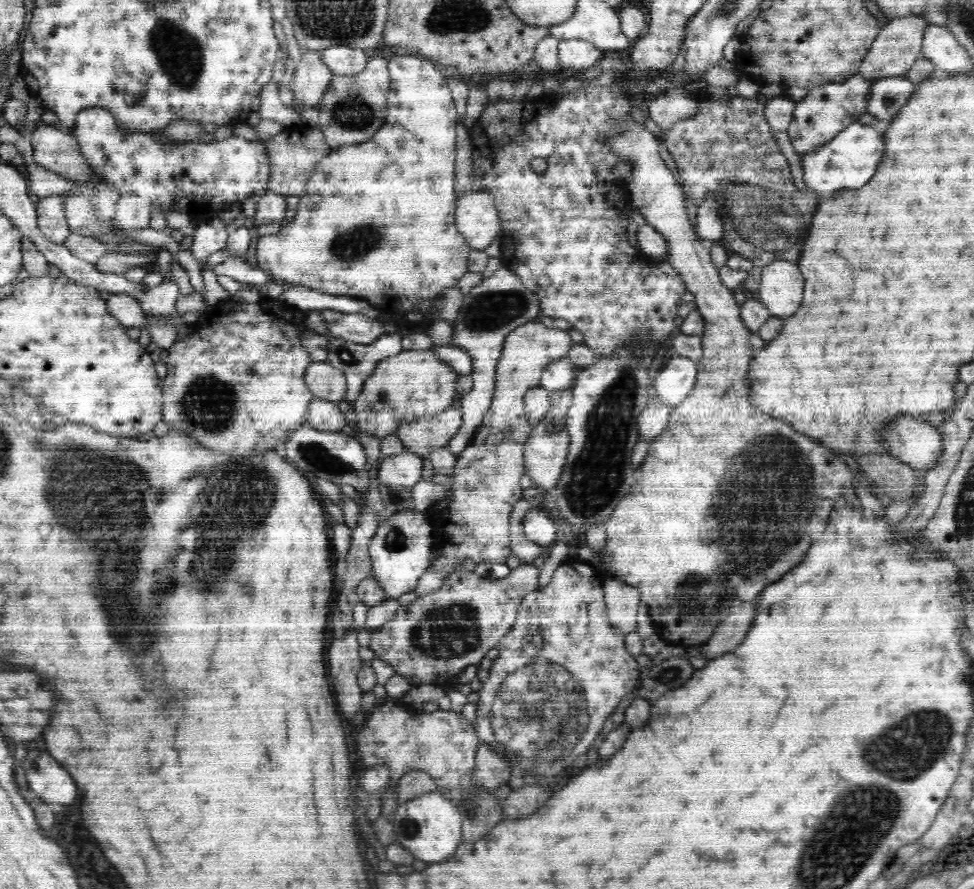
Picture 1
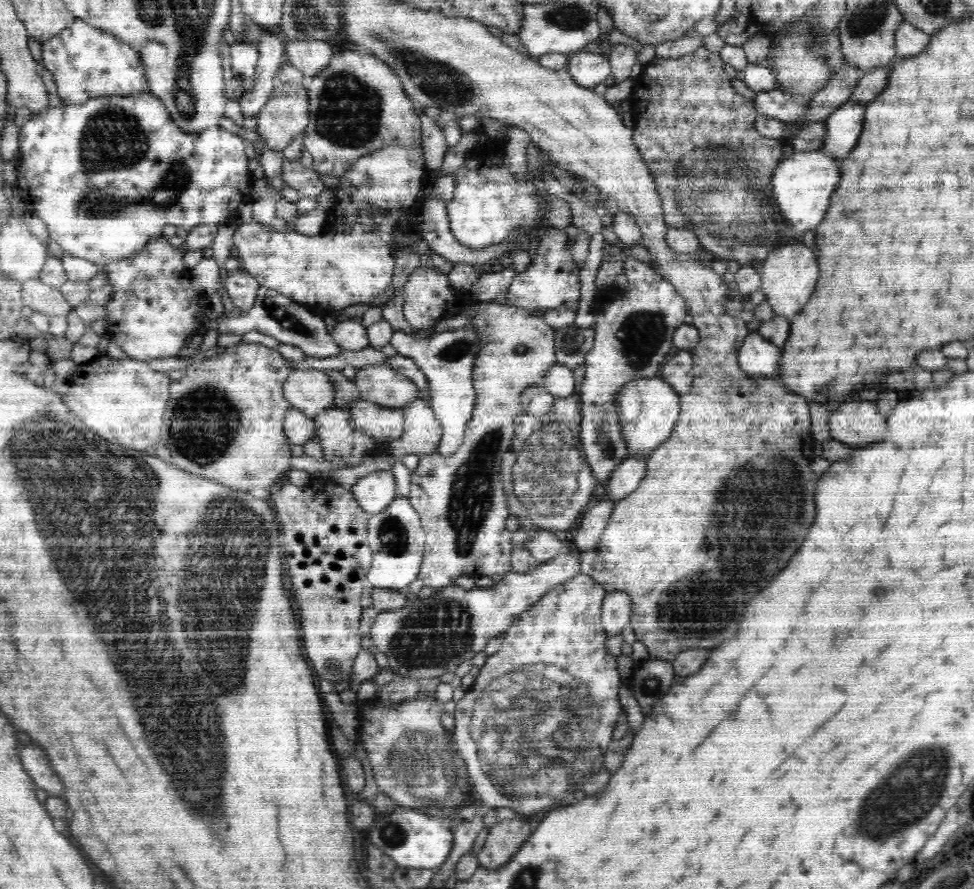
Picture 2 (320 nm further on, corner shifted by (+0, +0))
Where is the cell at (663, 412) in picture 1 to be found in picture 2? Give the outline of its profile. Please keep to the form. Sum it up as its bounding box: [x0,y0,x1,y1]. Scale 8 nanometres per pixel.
[601,456,646,503]

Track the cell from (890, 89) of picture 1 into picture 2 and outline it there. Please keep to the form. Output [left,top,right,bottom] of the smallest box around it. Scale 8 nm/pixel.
[821,101,865,159]

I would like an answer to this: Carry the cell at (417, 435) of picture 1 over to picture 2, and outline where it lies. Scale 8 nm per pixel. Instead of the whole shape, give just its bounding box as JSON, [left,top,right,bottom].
[350,399,404,442]

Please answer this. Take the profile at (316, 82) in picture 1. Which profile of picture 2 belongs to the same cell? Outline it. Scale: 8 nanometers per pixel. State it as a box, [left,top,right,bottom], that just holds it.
[257,79,309,152]

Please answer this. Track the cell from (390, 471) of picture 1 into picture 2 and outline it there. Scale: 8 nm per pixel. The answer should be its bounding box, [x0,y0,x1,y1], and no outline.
[351,471,397,515]

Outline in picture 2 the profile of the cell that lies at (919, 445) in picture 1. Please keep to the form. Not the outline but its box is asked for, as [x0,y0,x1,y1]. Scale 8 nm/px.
[828,402,889,448]

